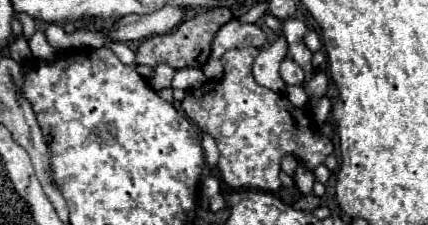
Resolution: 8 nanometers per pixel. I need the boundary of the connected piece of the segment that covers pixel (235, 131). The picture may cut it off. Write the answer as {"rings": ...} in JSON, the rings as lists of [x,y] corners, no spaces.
{"rings":[[[231,49],[221,57],[225,75],[221,81],[209,81],[199,89],[187,91],[181,107],[189,119],[201,129],[213,135],[219,147],[219,169],[223,181],[231,189],[263,189],[277,191],[279,181],[279,161],[285,153],[295,155],[311,171],[319,167],[327,155],[333,153],[329,137],[323,137],[311,129],[311,113],[297,111],[291,107],[285,95],[269,91],[255,83],[251,75],[251,63],[259,50]]]}

